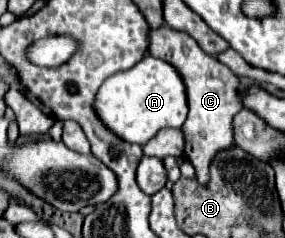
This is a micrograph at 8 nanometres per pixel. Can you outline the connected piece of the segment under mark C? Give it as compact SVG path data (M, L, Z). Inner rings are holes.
M164 26L160 30L150 30L148 52L154 58L162 58L170 64L176 64L180 76L184 76L184 80L186 80L184 84L188 90L190 112L182 126L182 132L186 138L184 156L192 162L198 182L202 186L206 186L210 182L208 166L214 160L214 156L218 152L230 150L234 146L232 120L244 108L242 94L240 94L240 80L228 66L218 62L218 58L212 58L206 52L202 52L202 48L196 44L196 40L192 40L190 36L184 36L182 32L176 32L168 26Z

